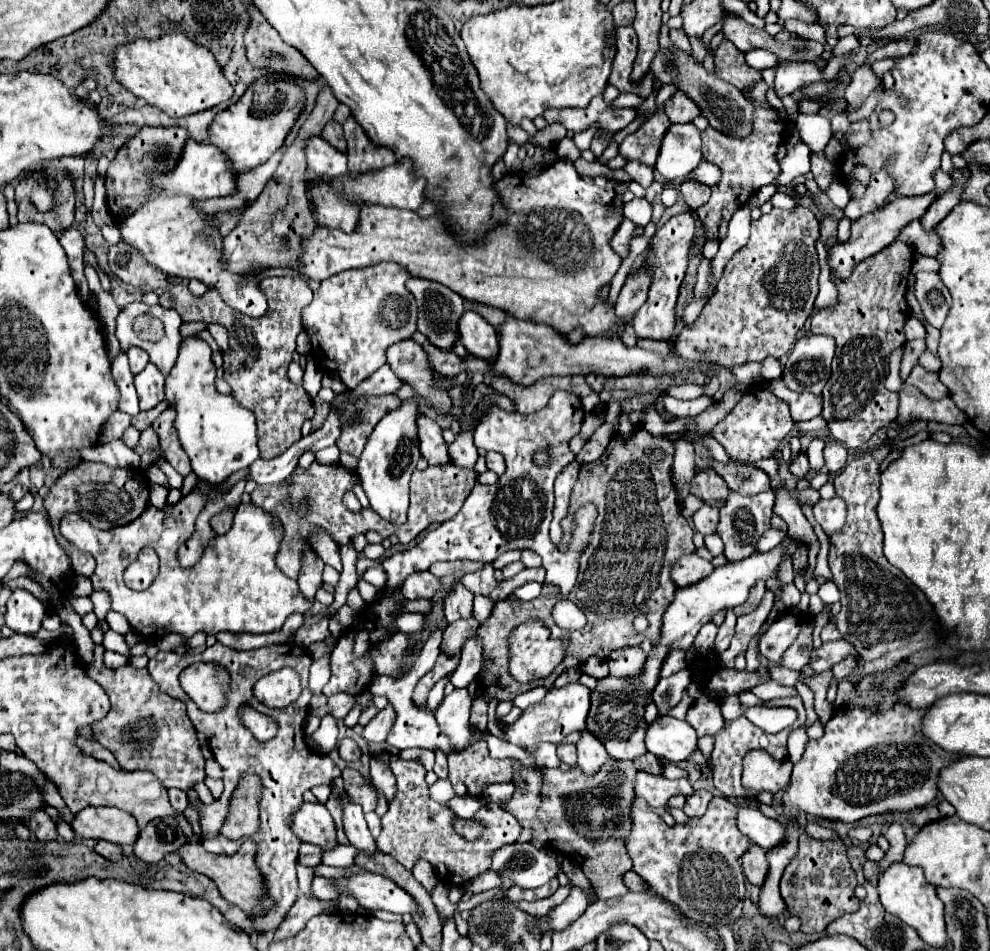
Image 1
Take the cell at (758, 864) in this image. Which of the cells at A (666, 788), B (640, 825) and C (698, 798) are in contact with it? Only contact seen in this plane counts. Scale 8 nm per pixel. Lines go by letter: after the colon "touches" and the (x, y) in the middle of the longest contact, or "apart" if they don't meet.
A: apart
B: touches (741, 864)
C: apart

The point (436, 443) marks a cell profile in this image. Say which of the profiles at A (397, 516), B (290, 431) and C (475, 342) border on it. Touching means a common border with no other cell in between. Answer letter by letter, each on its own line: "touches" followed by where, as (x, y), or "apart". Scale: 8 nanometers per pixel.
A: touches (417, 435)
B: apart
C: apart

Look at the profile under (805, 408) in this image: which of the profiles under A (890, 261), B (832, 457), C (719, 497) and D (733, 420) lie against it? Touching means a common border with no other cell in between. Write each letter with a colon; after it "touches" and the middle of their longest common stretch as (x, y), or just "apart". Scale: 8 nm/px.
A: touches (821, 404)
B: apart
C: apart
D: touches (784, 401)

